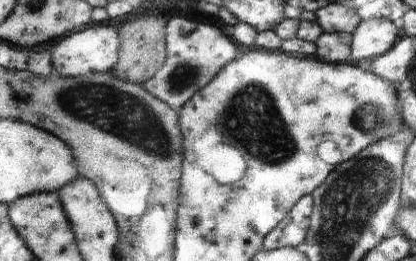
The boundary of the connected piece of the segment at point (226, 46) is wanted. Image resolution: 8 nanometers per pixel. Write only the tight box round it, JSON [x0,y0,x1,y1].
[147,17,237,112]

